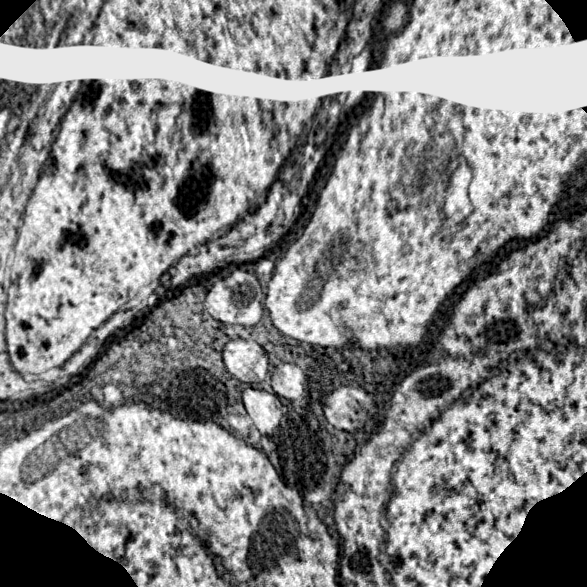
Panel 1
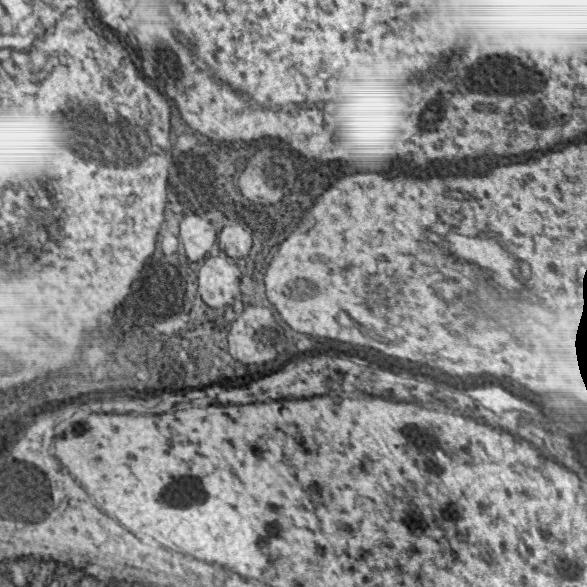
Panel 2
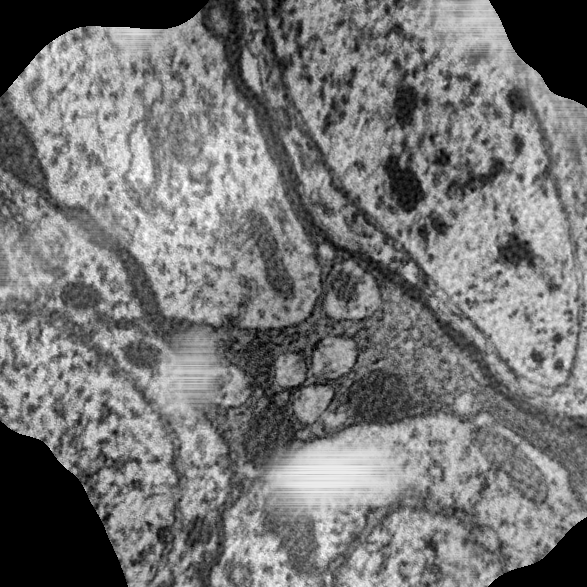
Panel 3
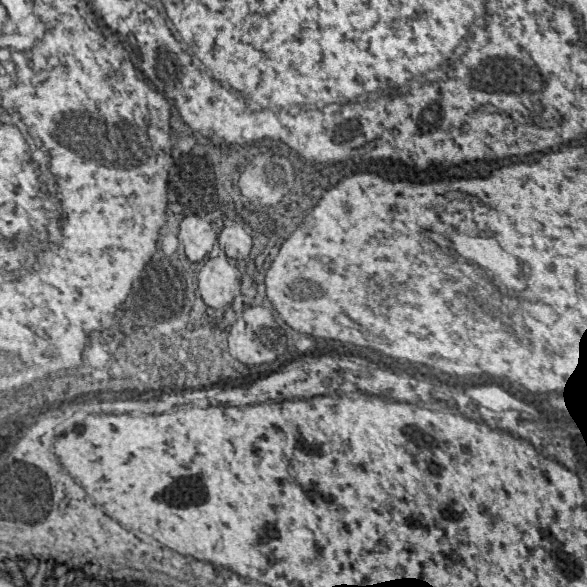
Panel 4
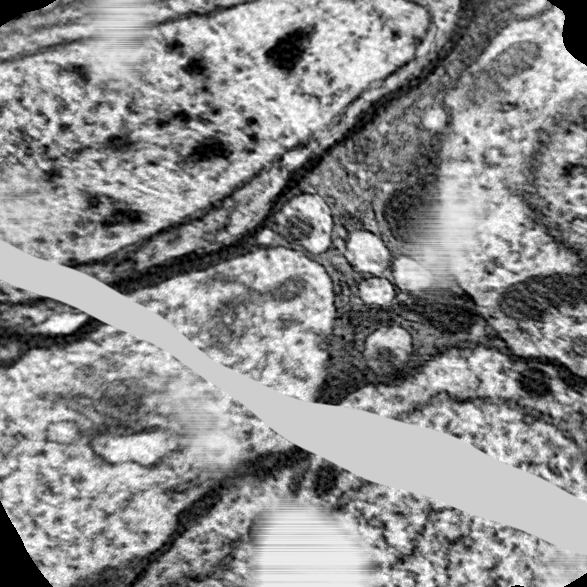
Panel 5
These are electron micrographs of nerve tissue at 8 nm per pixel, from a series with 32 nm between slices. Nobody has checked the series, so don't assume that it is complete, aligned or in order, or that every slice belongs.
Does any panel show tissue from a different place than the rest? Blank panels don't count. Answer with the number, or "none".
none

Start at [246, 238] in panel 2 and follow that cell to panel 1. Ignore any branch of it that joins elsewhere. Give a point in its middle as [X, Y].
[289, 380]

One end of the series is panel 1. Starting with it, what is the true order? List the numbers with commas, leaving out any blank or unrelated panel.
1, 3, 5, 4, 2

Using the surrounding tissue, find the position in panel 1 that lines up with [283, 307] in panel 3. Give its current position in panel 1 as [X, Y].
[301, 322]

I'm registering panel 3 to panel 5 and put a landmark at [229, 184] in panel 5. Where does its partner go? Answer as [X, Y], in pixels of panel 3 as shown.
[370, 209]

